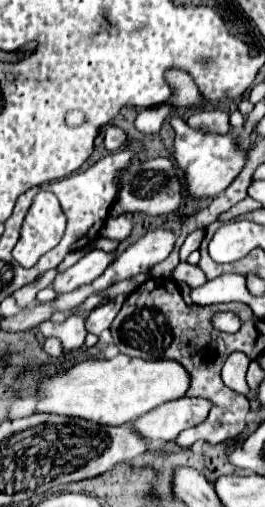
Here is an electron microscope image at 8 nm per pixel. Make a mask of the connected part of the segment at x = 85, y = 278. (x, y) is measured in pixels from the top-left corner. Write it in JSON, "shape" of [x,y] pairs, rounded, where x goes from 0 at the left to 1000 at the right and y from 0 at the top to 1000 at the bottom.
{"shape":[[[340,493],[317,501],[309,513],[294,513],[272,529],[257,529],[242,540],[219,540],[204,552],[211,576],[272,576],[279,568],[347,556],[370,548],[408,521],[438,509],[438,497],[392,497],[392,493]]]}

